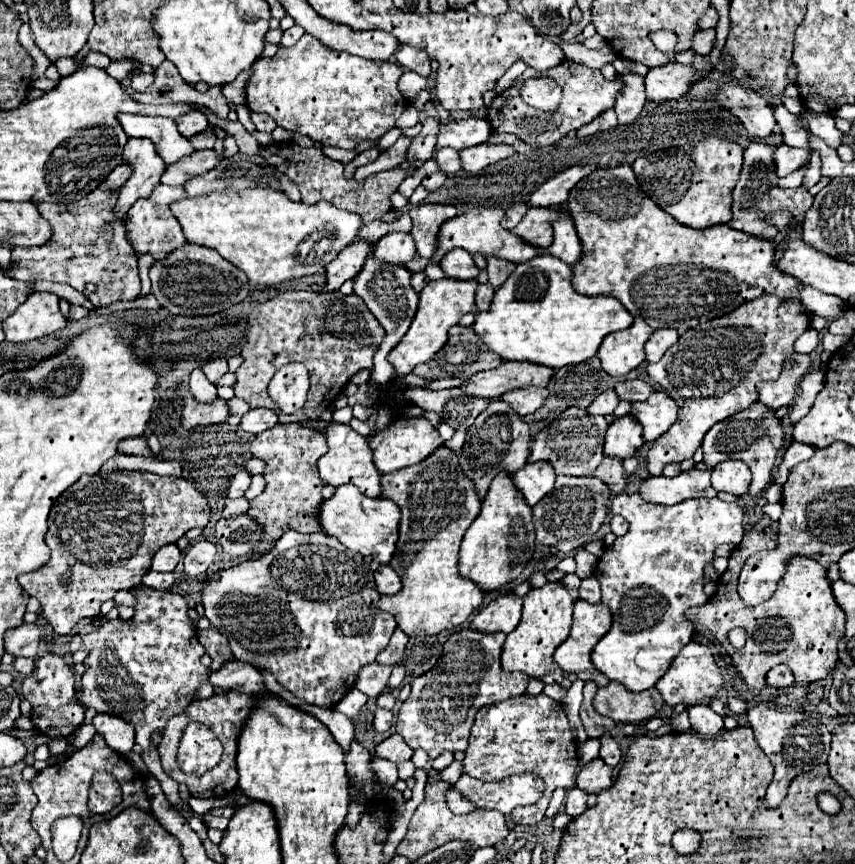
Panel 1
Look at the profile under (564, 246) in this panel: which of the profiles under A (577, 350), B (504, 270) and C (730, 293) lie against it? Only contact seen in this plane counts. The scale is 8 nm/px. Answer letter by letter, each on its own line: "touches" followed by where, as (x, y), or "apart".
A: touches (557, 257)
B: apart
C: touches (578, 239)

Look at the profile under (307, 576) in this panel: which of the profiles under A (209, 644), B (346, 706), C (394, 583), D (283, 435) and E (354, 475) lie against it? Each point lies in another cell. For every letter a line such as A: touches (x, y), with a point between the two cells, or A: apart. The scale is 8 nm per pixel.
A: touches (226, 639)
B: touches (342, 697)
C: touches (375, 584)
D: touches (281, 537)
E: apart

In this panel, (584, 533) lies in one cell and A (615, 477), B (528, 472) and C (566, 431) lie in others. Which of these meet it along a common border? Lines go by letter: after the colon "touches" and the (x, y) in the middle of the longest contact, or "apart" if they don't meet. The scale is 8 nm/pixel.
A: touches (607, 488)
B: touches (547, 493)
C: touches (566, 475)

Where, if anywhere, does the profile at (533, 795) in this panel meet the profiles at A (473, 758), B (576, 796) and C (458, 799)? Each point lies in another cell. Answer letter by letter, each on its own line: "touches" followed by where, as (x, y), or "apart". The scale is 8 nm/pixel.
A: touches (510, 776)
B: apart
C: touches (465, 796)

